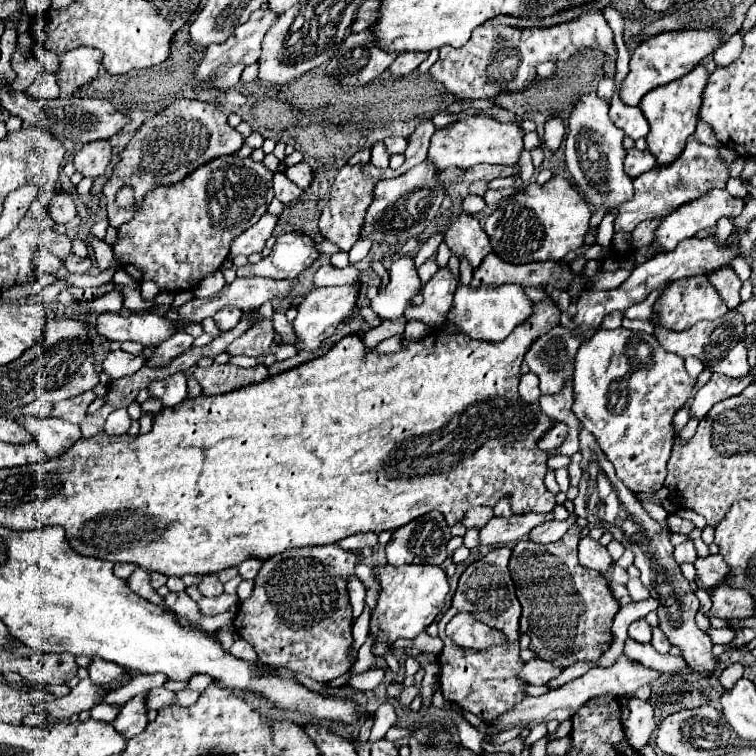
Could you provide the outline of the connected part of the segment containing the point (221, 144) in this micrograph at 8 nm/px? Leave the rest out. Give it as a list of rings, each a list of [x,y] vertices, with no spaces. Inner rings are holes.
[[[174,99],[168,107],[164,107],[158,115],[154,115],[152,119],[148,119],[148,121],[144,121],[142,123],[142,127],[134,133],[134,137],[130,139],[130,143],[126,145],[126,149],[120,153],[120,161],[116,163],[116,167],[114,167],[114,171],[112,171],[112,175],[110,175],[110,179],[108,179],[108,183],[104,185],[104,197],[106,197],[106,211],[108,211],[108,221],[110,221],[110,225],[112,227],[120,227],[120,225],[124,225],[124,223],[128,223],[128,221],[132,221],[132,217],[136,215],[136,211],[138,211],[138,207],[136,205],[140,205],[142,201],[144,201],[144,195],[150,191],[150,189],[154,189],[154,187],[160,187],[160,185],[172,185],[172,183],[178,183],[180,179],[184,179],[186,175],[190,175],[192,171],[196,171],[200,165],[204,165],[204,163],[208,163],[208,161],[212,161],[212,159],[216,159],[216,157],[222,157],[222,155],[230,155],[230,153],[236,153],[240,147],[244,145],[244,137],[234,129],[234,127],[230,127],[228,125],[228,121],[226,121],[226,115],[216,107],[216,105],[210,105],[210,103],[204,103],[204,101],[198,101],[198,99]],[[122,185],[132,185],[134,189],[136,189],[136,205],[132,205],[130,209],[120,209],[120,207],[116,207],[116,203],[114,203],[114,197],[116,197],[116,189],[118,187],[122,187]]]

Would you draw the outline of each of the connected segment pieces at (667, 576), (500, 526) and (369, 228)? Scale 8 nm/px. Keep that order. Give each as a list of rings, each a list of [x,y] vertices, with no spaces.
[[[580,429],[580,493],[574,499],[574,511],[578,517],[588,519],[590,527],[600,527],[616,541],[620,541],[626,549],[630,549],[636,555],[634,565],[640,569],[640,579],[644,587],[650,591],[650,595],[658,601],[658,621],[660,629],[666,633],[668,641],[682,649],[684,659],[690,667],[694,667],[698,673],[706,675],[716,669],[716,661],[712,655],[712,641],[706,633],[702,633],[696,627],[694,615],[700,607],[700,601],[696,599],[694,591],[690,589],[690,581],[682,575],[678,563],[672,557],[672,543],[668,539],[668,531],[662,529],[642,507],[636,493],[632,493],[614,473],[612,463],[606,459],[602,449],[598,447],[598,441],[590,431]]]
[[[550,513],[548,515],[512,515],[510,519],[504,517],[492,517],[482,529],[480,529],[480,537],[478,543],[480,545],[510,545],[518,539],[522,539],[524,535],[530,533],[530,529],[534,529],[538,523],[550,521]]]
[[[424,161],[396,179],[378,181],[374,187],[374,201],[368,207],[364,225],[360,229],[360,239],[370,239],[372,243],[402,245],[406,239],[418,237],[434,221],[440,203],[444,201],[442,187],[434,183],[434,173],[434,167]]]

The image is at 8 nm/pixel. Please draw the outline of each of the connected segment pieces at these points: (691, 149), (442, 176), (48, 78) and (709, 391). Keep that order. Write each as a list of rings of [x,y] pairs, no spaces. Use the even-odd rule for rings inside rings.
[[[690,137],[676,161],[664,167],[654,167],[634,179],[634,199],[626,203],[622,211],[618,211],[614,221],[614,233],[632,233],[634,227],[644,219],[660,219],[662,215],[674,211],[674,207],[680,207],[686,201],[694,201],[698,199],[698,195],[704,195],[714,187],[722,189],[726,181],[728,181],[728,165],[718,159],[718,149],[706,147],[694,141],[694,137]]]
[[[480,164],[478,167],[468,169],[446,169],[436,175],[438,183],[444,185],[446,195],[450,197],[468,197],[468,195],[480,195],[488,191],[488,183],[496,177],[507,177],[514,175],[518,167]]]
[[[42,73],[26,91],[34,99],[56,99],[60,95],[60,87],[52,73]]]
[[[714,373],[712,379],[696,393],[692,407],[690,407],[690,415],[702,419],[712,409],[712,405],[716,405],[722,399],[728,399],[732,395],[742,393],[750,383],[752,383],[750,375],[740,377],[740,379],[732,379],[732,377],[726,377],[722,373]]]

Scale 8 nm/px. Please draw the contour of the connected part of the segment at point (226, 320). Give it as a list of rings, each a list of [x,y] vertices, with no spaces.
[[[224,307],[224,309],[220,309],[212,319],[214,319],[214,323],[216,323],[216,327],[218,327],[220,331],[230,331],[230,329],[234,329],[234,327],[238,325],[238,321],[242,319],[242,311],[240,311],[238,307]]]

